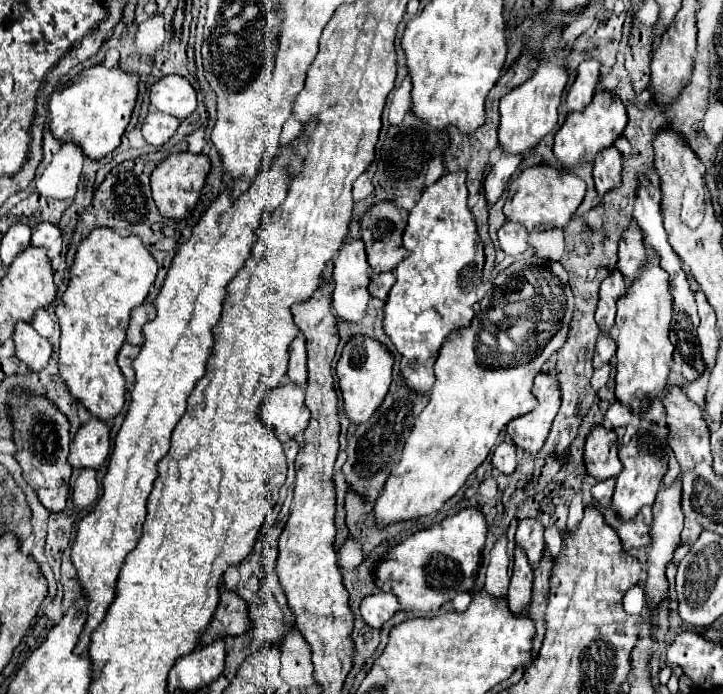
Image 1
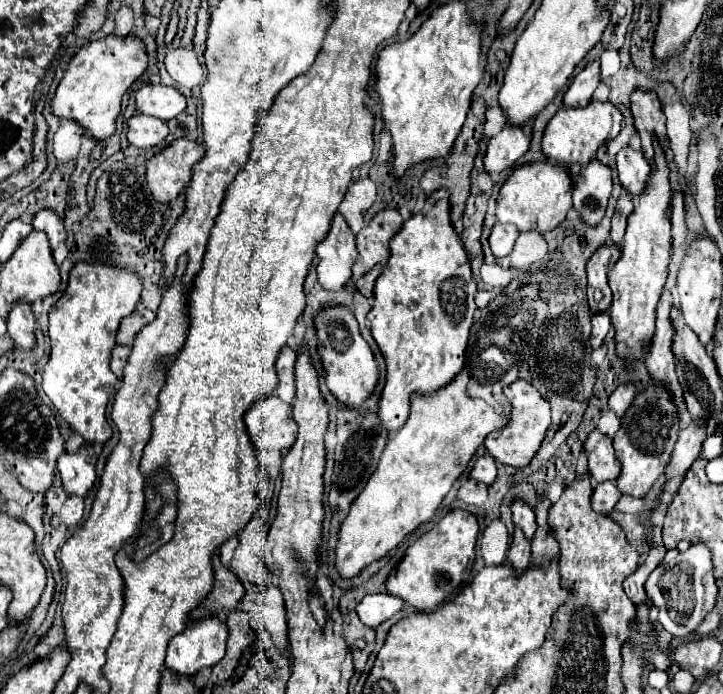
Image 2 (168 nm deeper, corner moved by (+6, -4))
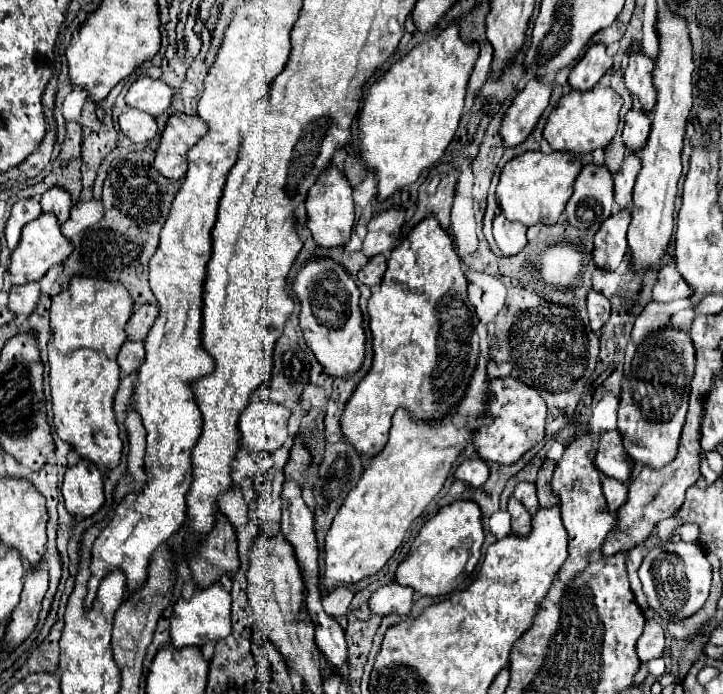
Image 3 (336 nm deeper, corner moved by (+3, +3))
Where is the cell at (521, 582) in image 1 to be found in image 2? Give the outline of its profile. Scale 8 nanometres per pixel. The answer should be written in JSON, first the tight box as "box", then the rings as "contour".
{"box":[507,526,531,570],"contour":[[[515,526],[515,532],[513,532],[513,540],[511,540],[511,548],[507,552],[507,562],[517,570],[525,570],[531,562],[531,542],[525,538],[523,530]]]}

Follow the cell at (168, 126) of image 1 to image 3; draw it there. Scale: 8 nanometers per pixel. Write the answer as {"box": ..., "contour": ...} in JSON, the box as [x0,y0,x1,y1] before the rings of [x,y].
{"box":[118,109,158,143],"contour":[[[124,109],[124,113],[118,117],[120,131],[132,141],[132,143],[146,143],[154,139],[158,133],[156,117],[140,111],[140,109]]]}

